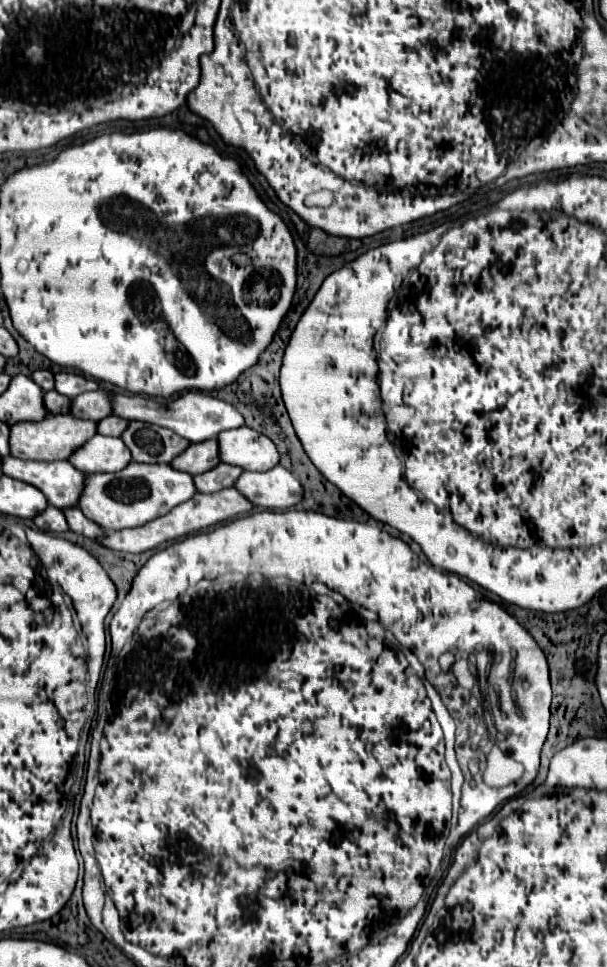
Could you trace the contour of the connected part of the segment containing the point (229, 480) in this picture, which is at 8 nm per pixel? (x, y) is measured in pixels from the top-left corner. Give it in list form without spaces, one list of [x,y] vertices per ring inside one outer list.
[[[219,464],[217,468],[195,476],[195,484],[197,484],[199,492],[211,494],[211,492],[217,492],[223,488],[231,488],[235,484],[235,480],[241,476],[241,472],[243,472],[243,468],[239,468],[239,466]]]

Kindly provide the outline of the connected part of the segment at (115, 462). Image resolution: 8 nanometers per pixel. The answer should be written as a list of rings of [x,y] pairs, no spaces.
[[[101,434],[93,436],[89,444],[83,444],[69,462],[75,468],[81,468],[85,474],[95,472],[117,472],[131,462],[131,452],[121,438],[105,438]]]

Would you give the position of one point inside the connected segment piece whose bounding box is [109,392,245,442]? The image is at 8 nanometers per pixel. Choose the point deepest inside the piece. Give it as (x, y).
(197, 416)

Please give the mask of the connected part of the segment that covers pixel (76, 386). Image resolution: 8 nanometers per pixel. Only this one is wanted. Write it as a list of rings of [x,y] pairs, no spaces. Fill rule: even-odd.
[[[59,372],[55,374],[55,390],[63,396],[69,396],[69,398],[75,398],[83,392],[89,392],[89,390],[97,390],[99,384],[91,378],[85,378],[81,374],[73,374],[73,372]]]

